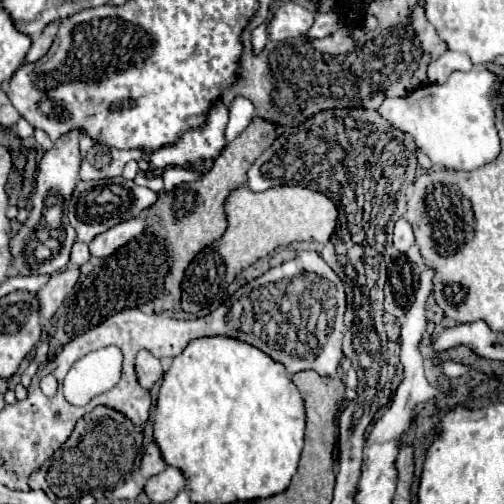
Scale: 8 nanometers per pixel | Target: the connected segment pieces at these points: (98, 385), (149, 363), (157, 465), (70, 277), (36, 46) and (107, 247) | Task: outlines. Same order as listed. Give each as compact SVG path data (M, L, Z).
M106 346L80 358L64 378L64 396L74 406L88 404L94 396L108 392L120 382L122 352Z
M138 352L136 354L136 376L142 388L152 388L156 384L156 380L160 380L164 374L162 364L156 356L152 356L150 352Z
M152 442L152 444L146 448L144 456L142 456L142 470L140 470L142 476L144 476L144 478L150 478L150 476L154 476L154 474L160 474L160 472L164 472L166 466L168 466L168 464L164 464L164 458L160 456L158 444Z
M68 266L66 270L52 274L48 284L38 292L40 310L42 310L42 316L46 320L50 320L56 314L56 310L60 308L64 298L70 294L74 284L78 282L78 276L80 276L80 268Z
M58 22L48 24L48 26L44 28L44 32L32 40L32 46L30 46L30 50L28 50L26 58L24 58L24 62L30 64L30 62L40 60L40 58L48 52L48 48L50 48L50 44L52 44L56 32L58 32Z
M132 218L126 222L120 222L118 226L102 232L100 236L96 236L90 242L90 252L96 258L106 258L112 252L116 252L116 248L128 244L128 240L134 240L136 236L142 236L148 230L148 224L144 218Z

